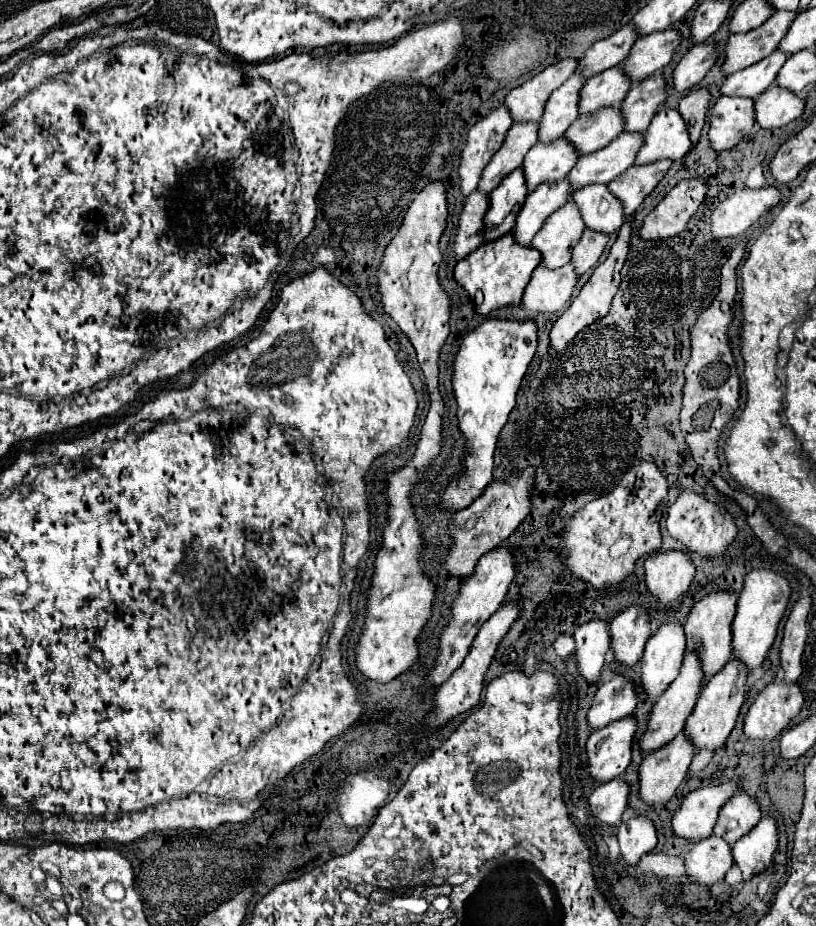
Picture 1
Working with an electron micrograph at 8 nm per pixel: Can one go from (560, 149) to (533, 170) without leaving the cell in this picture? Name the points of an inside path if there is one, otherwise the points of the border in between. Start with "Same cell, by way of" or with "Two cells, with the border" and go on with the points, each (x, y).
Same cell, by way of (534, 171)

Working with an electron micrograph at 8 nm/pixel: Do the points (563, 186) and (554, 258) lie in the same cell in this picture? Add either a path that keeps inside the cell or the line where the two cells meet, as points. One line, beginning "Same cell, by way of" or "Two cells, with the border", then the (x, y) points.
Two cells, with the border (529, 246), (530, 241), (542, 228), (546, 219), (554, 211), (557, 211), (571, 200)

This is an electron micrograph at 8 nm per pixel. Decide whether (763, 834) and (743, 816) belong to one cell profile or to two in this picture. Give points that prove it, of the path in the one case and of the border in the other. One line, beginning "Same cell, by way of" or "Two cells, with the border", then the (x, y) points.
Two cells, with the border (731, 846), (744, 837), (746, 833), (755, 829), (762, 817)

